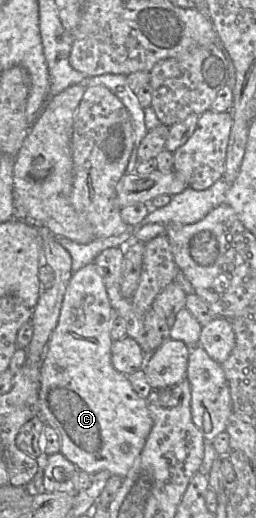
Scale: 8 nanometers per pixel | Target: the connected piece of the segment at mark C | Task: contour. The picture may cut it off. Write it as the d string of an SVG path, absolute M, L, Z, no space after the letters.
M91 263L74 272L63 298L57 325L40 364L38 403L39 416L59 433L60 453L70 462L90 475L109 471L112 475L124 478L144 448L153 427L153 419L146 399L135 392L128 376L118 372L112 365L114 340L111 337L111 325L115 315L98 267Z

